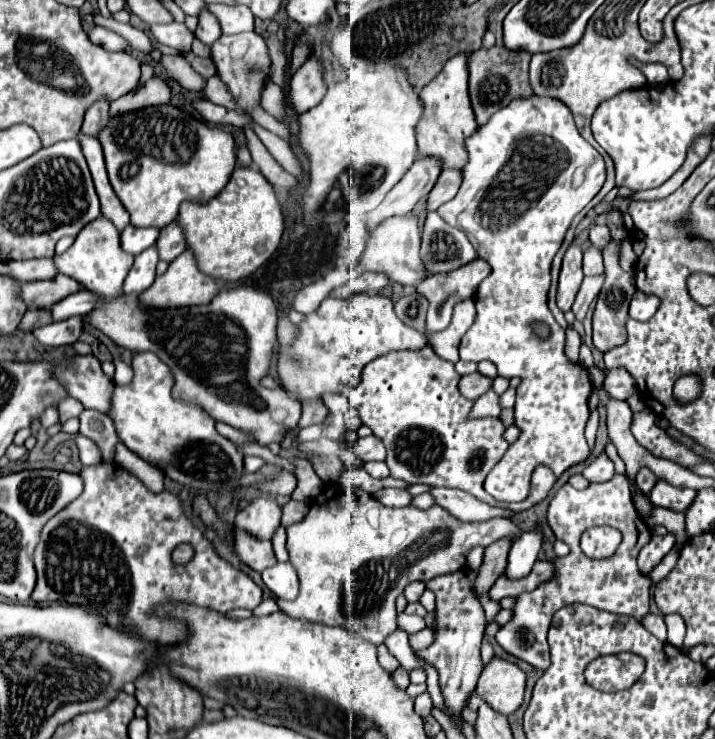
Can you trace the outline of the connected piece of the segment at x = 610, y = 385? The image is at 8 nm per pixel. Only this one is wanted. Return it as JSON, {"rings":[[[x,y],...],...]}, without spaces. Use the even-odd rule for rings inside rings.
{"rings":[[[614,368],[614,370],[608,370],[608,374],[606,374],[604,390],[614,400],[626,400],[636,392],[636,384],[628,372]]]}

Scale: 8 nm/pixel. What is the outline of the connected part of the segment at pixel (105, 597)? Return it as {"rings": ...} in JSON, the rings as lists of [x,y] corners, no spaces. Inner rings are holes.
{"rings":[[[100,462],[98,466],[84,466],[80,472],[84,480],[84,492],[62,512],[58,512],[46,526],[40,538],[40,544],[34,552],[34,564],[38,572],[38,582],[32,592],[34,602],[58,600],[64,604],[76,604],[90,612],[100,614],[110,626],[126,626],[142,634],[144,638],[156,640],[160,646],[170,646],[186,640],[186,626],[178,620],[158,618],[152,614],[156,604],[166,600],[192,602],[204,608],[216,608],[226,614],[232,608],[254,610],[262,602],[262,590],[238,568],[232,568],[224,562],[212,548],[212,544],[202,536],[202,532],[192,526],[192,522],[182,514],[180,500],[170,492],[152,494],[146,486],[116,466],[114,462]],[[188,542],[194,546],[194,560],[178,566],[172,562],[172,550]]]}

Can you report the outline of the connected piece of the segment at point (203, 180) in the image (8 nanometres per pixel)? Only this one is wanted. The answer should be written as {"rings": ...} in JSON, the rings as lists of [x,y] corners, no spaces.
{"rings":[[[164,104],[152,106],[140,112],[132,112],[122,118],[112,118],[108,126],[100,132],[100,144],[106,156],[106,168],[110,176],[110,184],[122,202],[122,206],[130,214],[130,224],[136,228],[164,228],[176,220],[178,208],[184,200],[206,204],[212,200],[230,180],[230,174],[236,166],[236,148],[234,140],[228,132],[220,128],[210,128],[202,120]]]}

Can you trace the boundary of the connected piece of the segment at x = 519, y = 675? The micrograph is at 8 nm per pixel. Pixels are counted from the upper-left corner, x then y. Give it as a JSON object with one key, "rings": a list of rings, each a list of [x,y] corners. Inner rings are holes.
{"rings":[[[494,656],[482,668],[476,694],[496,712],[508,716],[520,708],[524,700],[524,686],[526,674],[516,664]]]}

